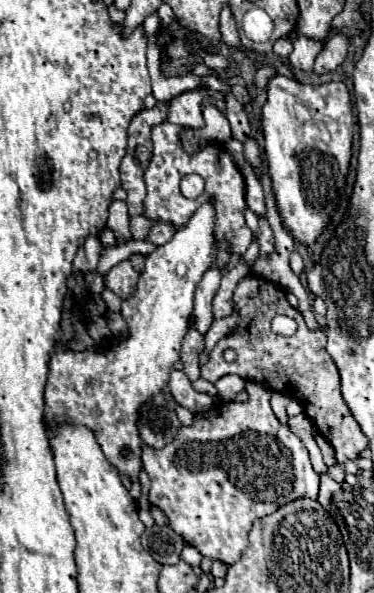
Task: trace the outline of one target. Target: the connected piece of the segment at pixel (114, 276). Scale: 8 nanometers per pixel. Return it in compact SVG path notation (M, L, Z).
M125 260L125 262L113 266L107 274L103 274L103 280L105 280L105 288L115 292L119 298L131 298L137 288L139 274L135 270L131 270L131 262Z

